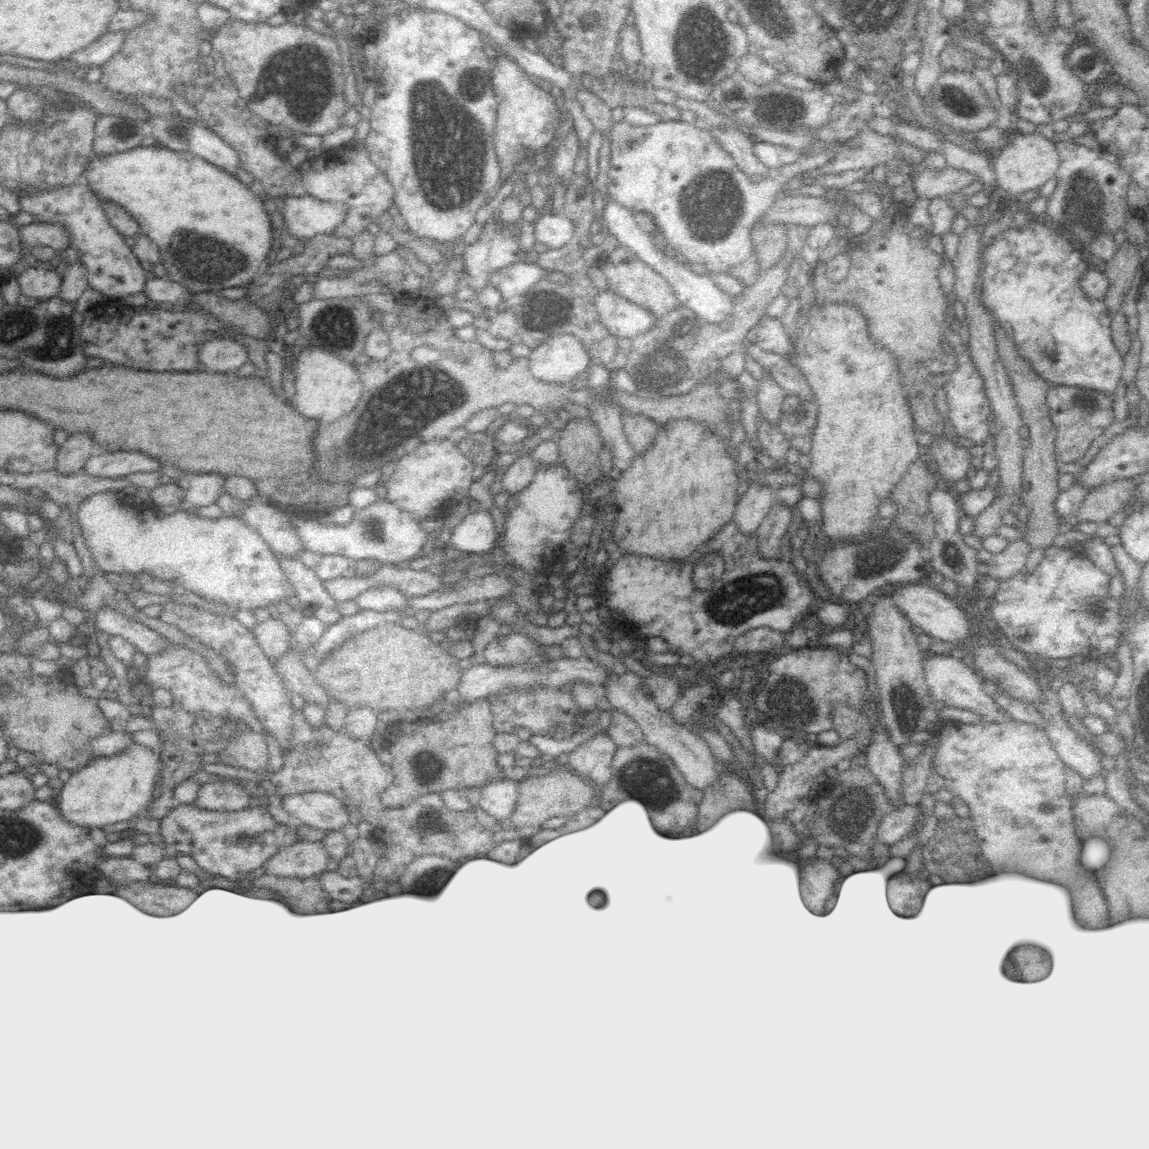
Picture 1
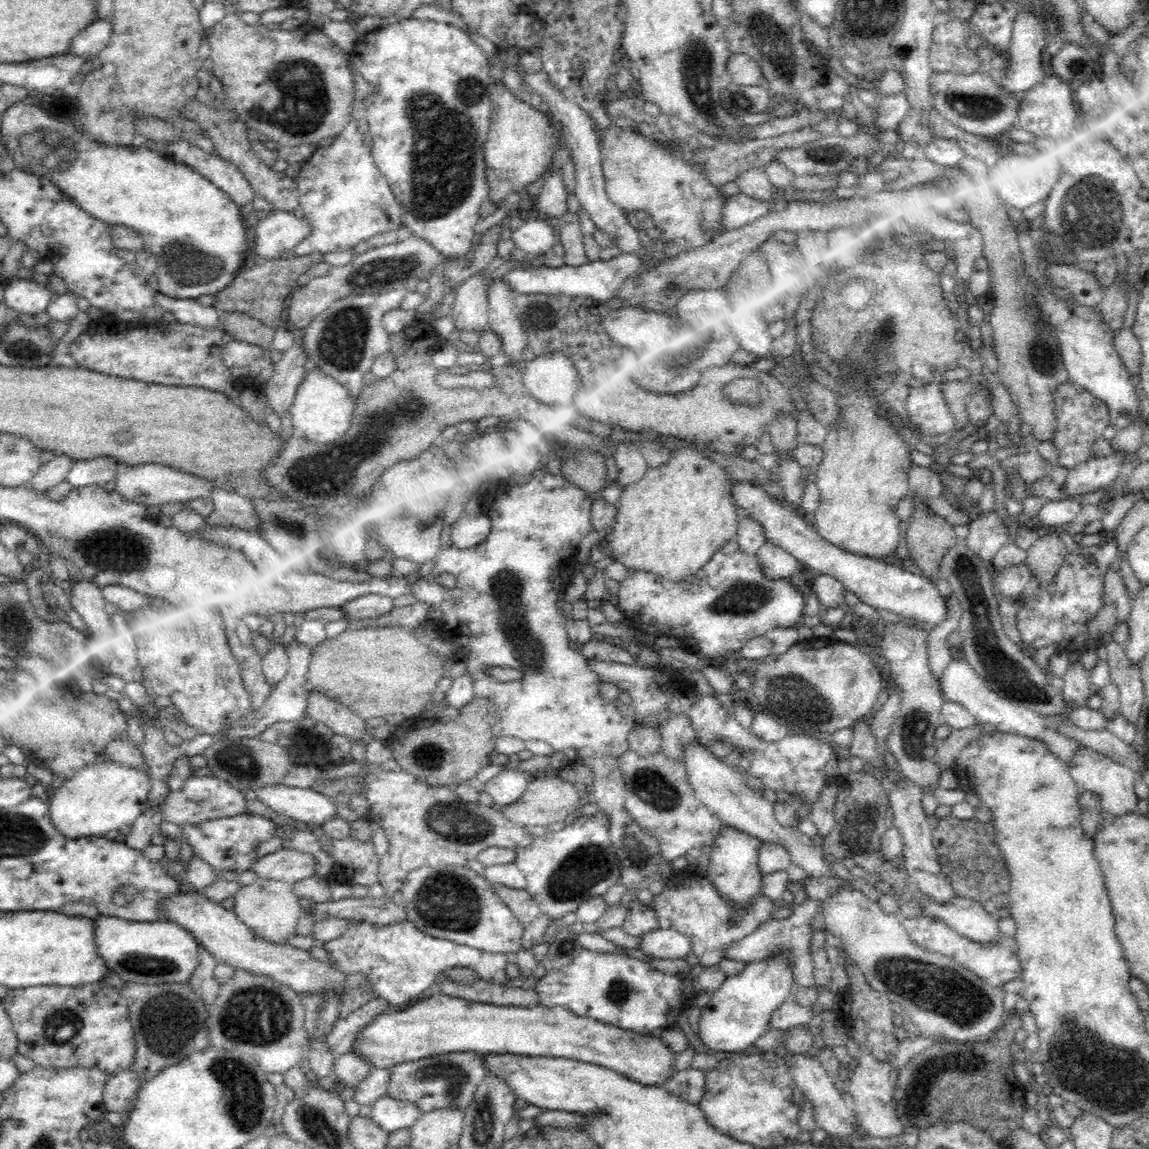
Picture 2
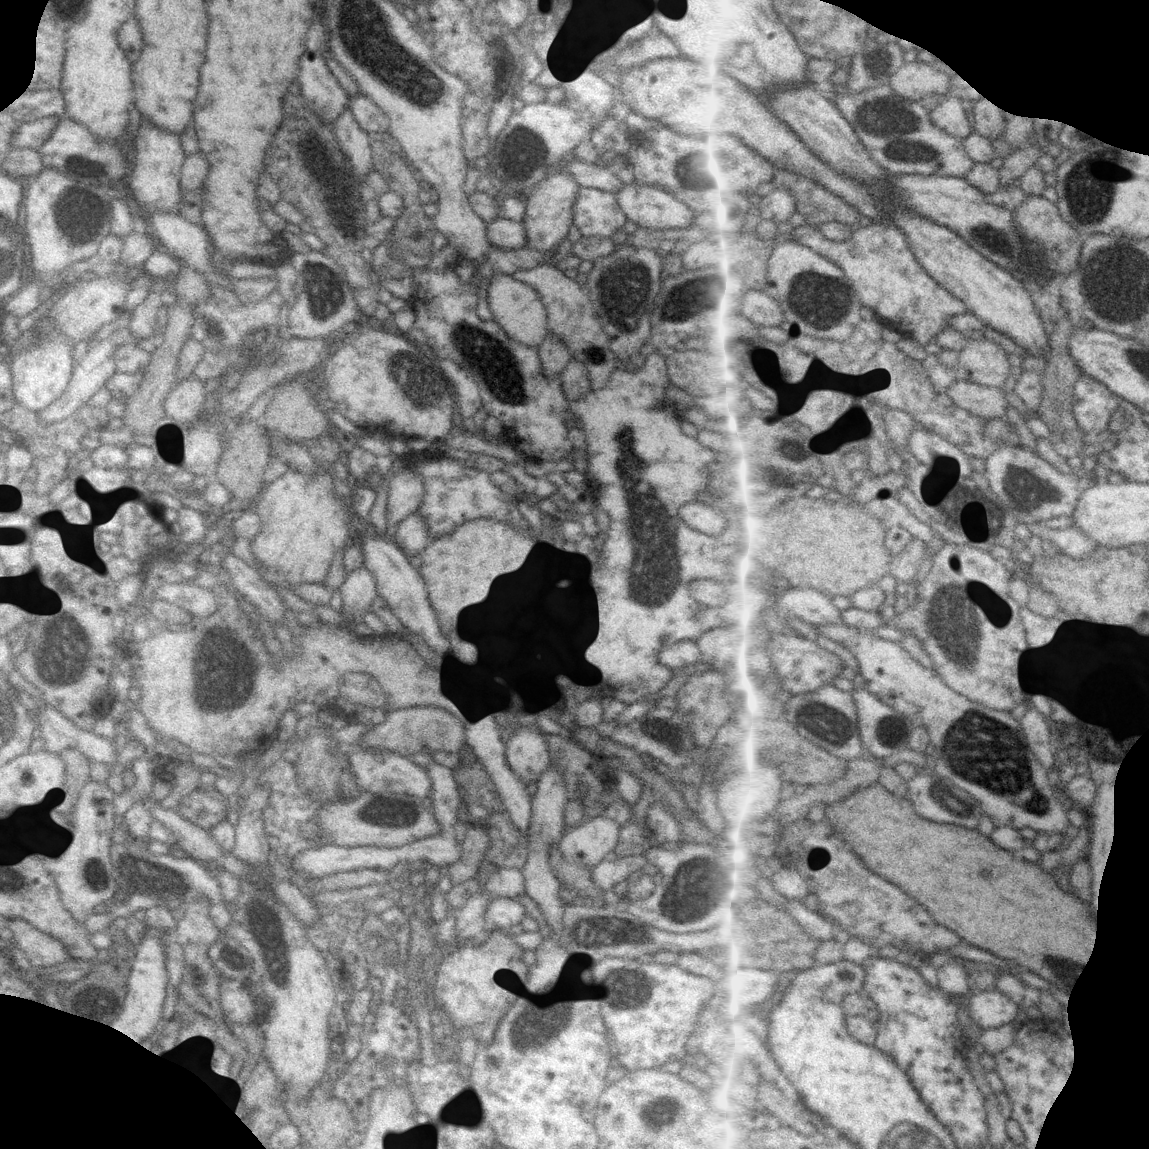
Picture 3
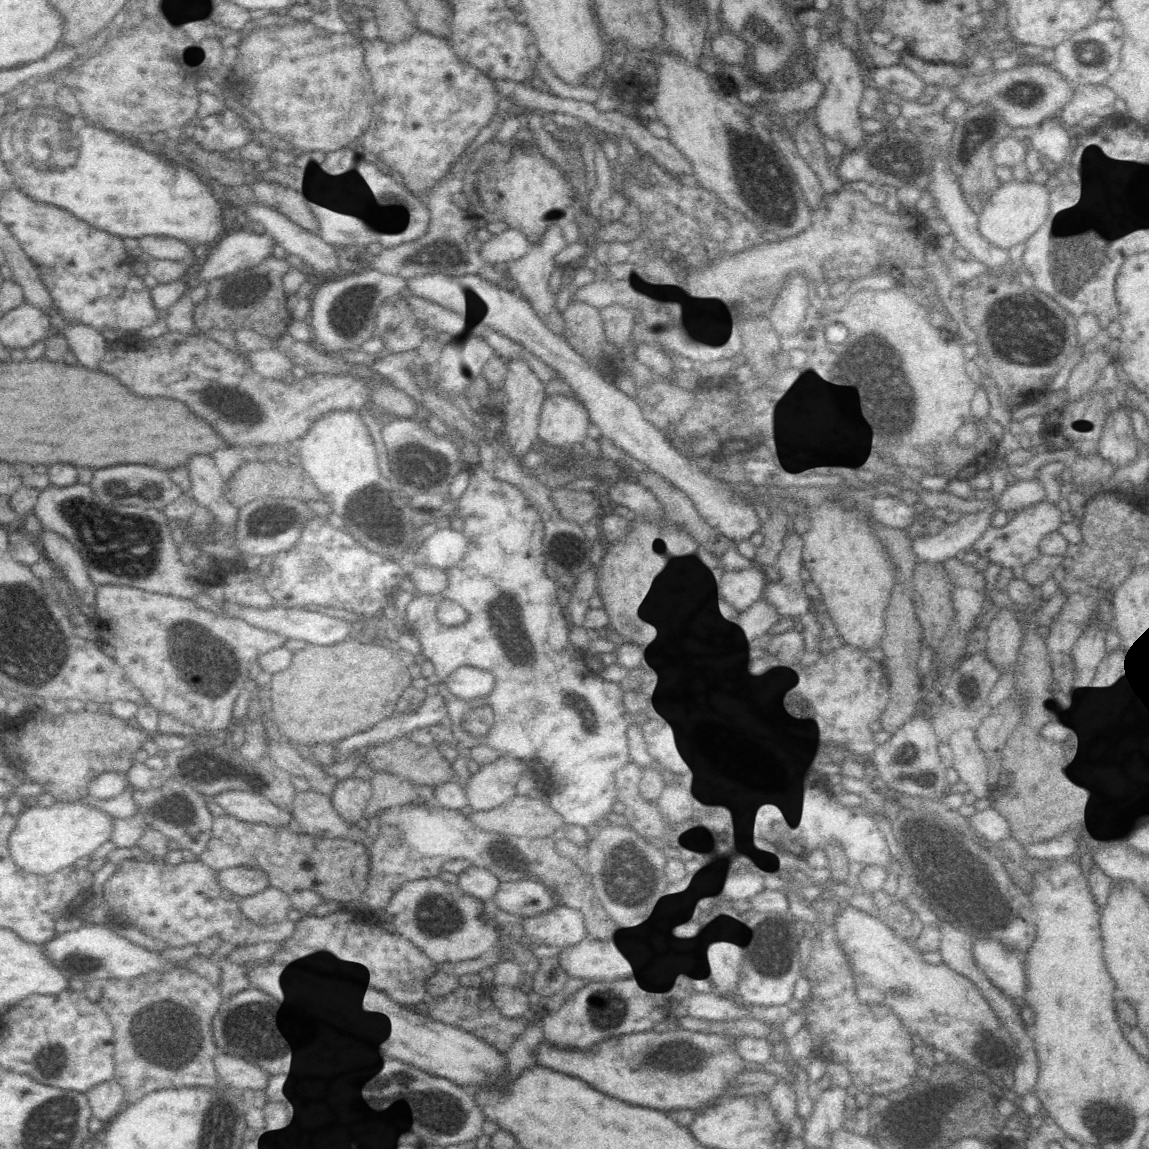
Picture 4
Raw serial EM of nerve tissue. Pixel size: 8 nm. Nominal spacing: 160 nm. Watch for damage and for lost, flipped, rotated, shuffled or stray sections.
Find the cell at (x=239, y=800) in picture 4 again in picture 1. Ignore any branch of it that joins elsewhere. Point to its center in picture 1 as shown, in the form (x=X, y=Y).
(x=317, y=810)

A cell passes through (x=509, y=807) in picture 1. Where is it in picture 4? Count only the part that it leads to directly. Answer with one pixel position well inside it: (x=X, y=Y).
(x=492, y=786)

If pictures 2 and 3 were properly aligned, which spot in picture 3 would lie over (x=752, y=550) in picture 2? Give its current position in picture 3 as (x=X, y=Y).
(x=408, y=541)

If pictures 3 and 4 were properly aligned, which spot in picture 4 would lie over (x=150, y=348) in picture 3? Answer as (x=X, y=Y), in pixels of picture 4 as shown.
(x=1054, y=644)

